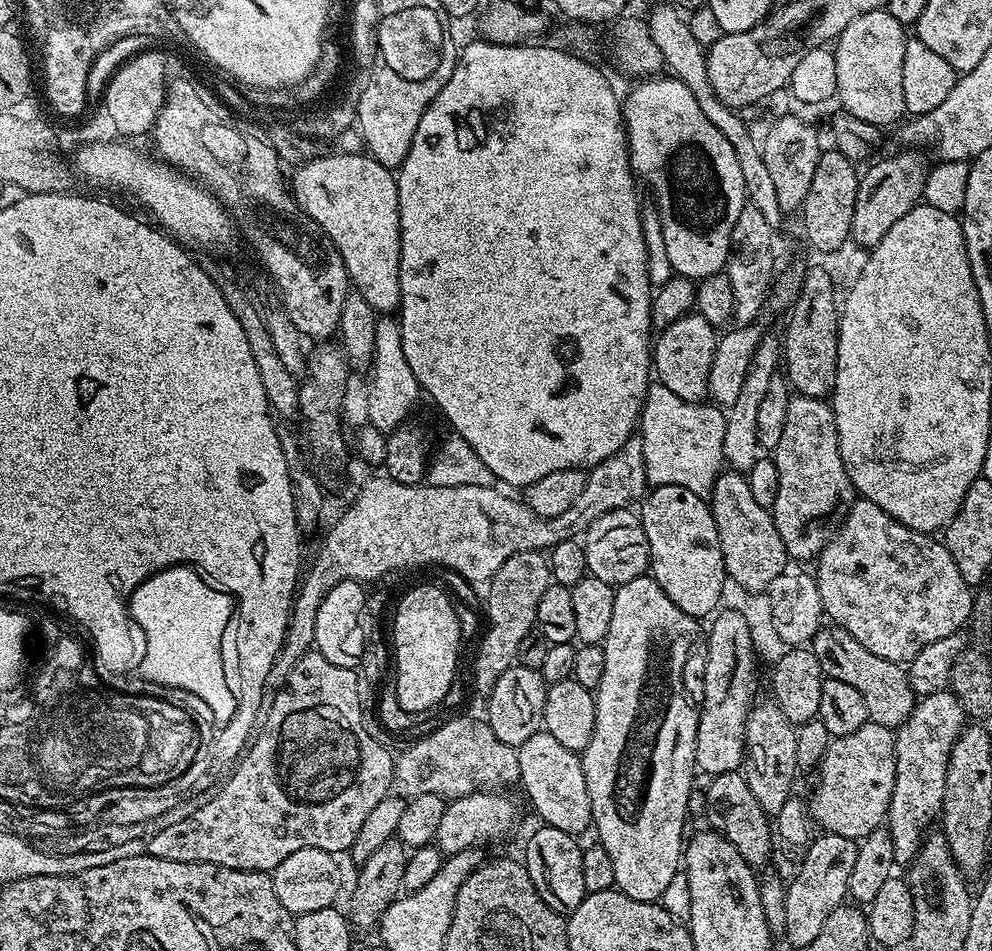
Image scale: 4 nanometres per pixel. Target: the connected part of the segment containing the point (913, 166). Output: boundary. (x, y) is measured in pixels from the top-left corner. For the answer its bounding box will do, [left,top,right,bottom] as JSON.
[851,150,930,250]

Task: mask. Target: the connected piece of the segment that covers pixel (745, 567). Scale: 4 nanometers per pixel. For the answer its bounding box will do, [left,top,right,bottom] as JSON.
[710,470,790,593]

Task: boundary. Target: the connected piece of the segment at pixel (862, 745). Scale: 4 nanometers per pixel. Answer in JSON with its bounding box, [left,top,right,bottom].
[807,722,896,842]

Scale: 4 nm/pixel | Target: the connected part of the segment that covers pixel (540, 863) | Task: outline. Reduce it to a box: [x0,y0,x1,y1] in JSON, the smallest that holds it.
[522,826,586,914]

